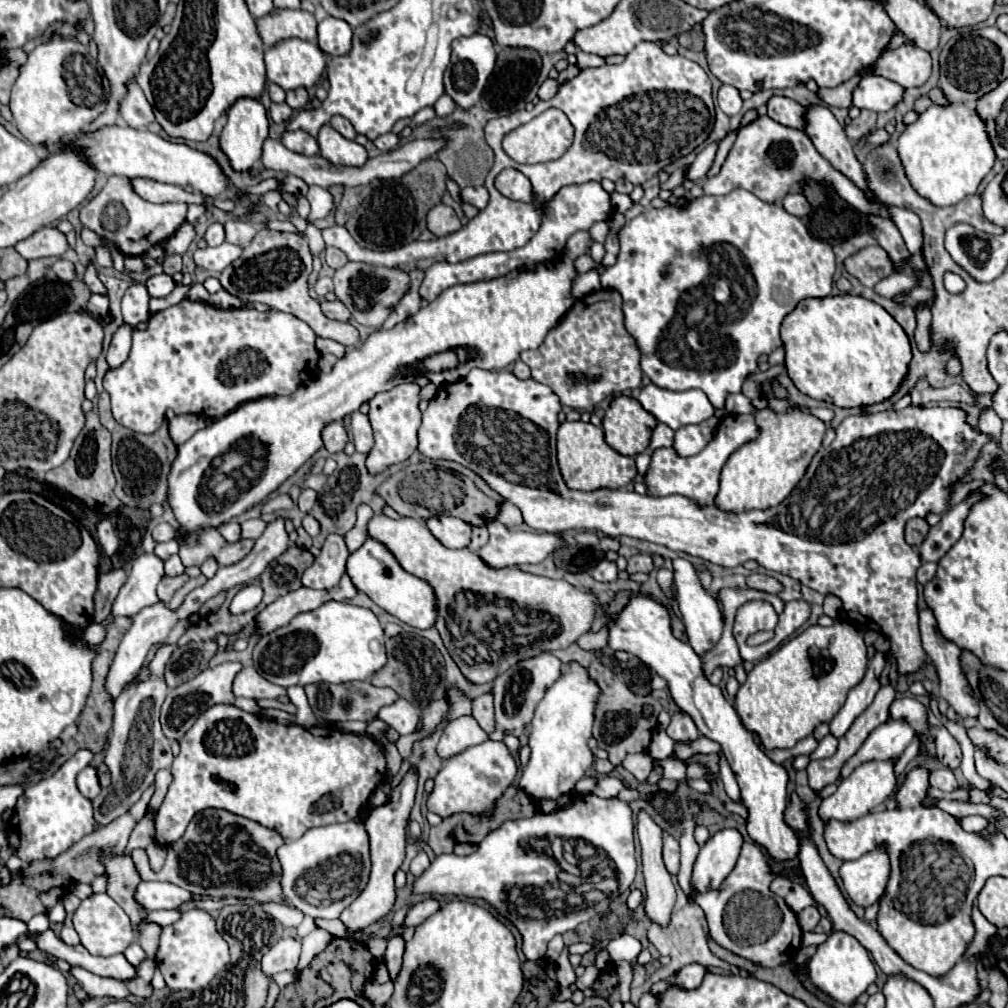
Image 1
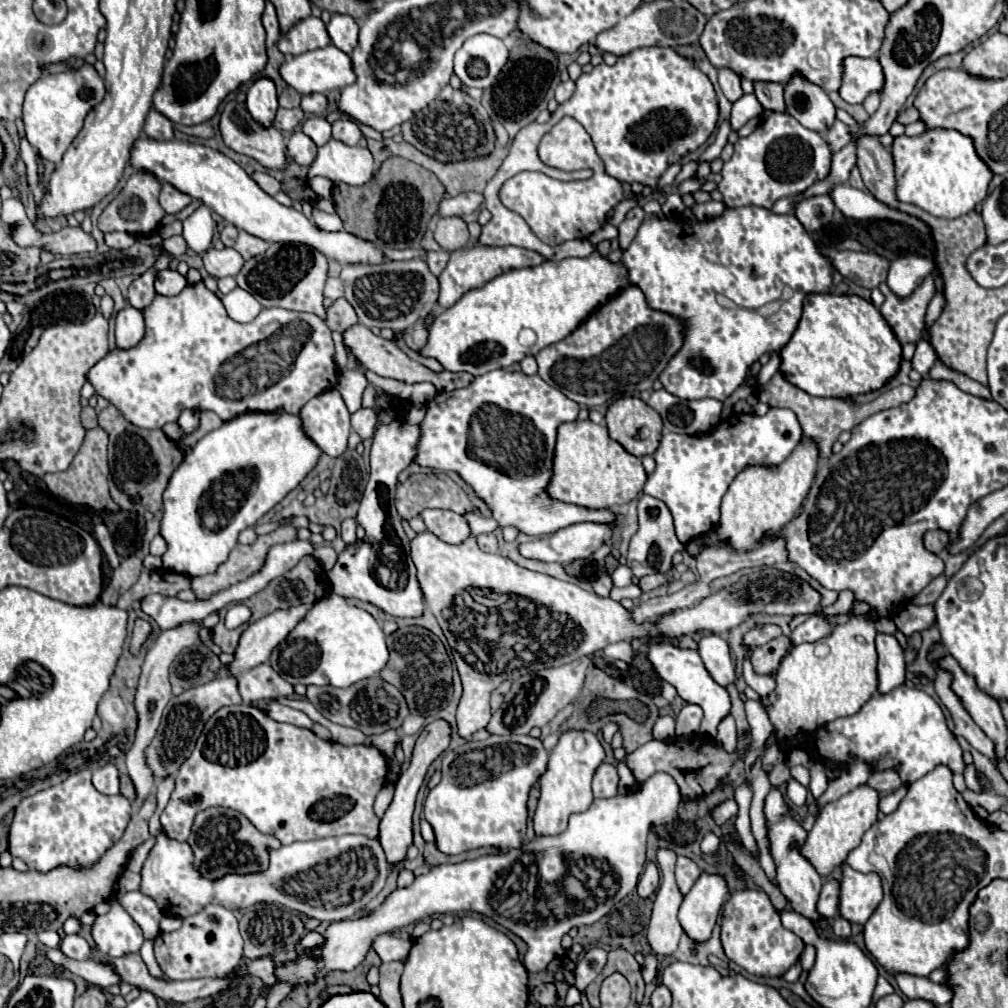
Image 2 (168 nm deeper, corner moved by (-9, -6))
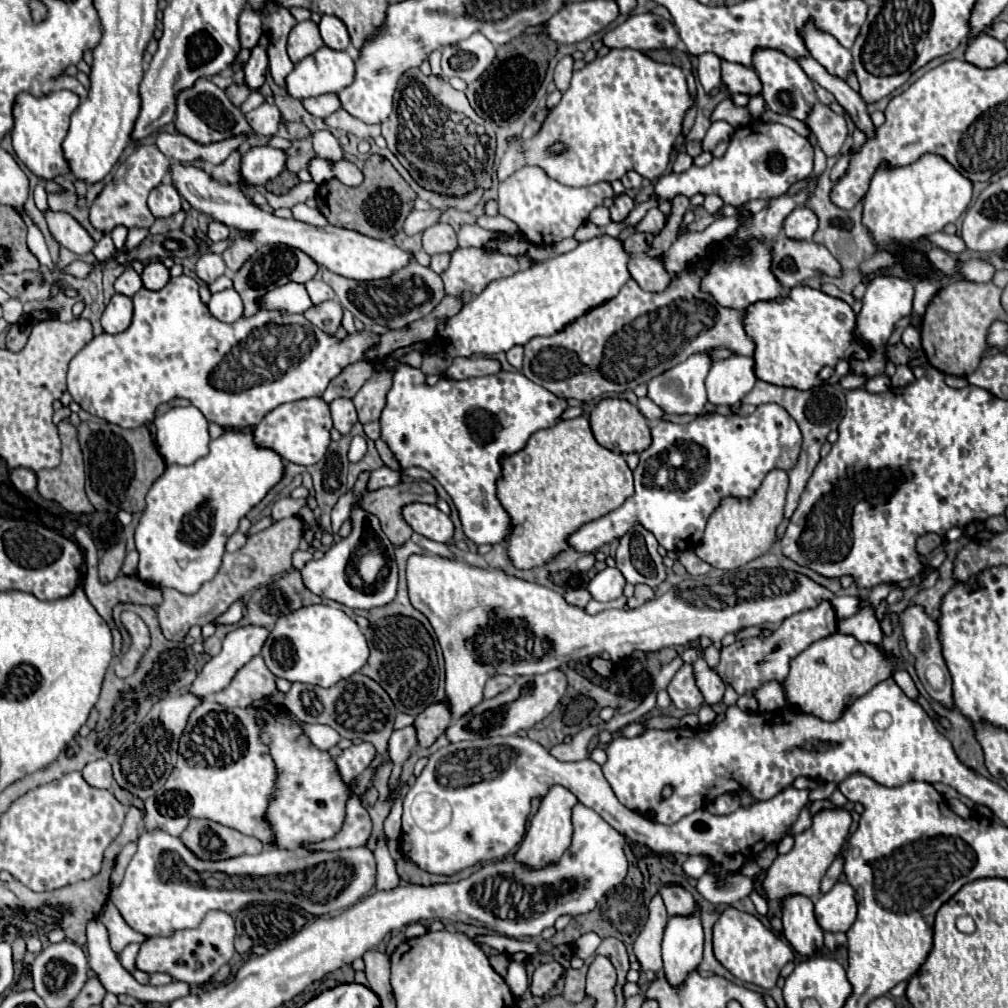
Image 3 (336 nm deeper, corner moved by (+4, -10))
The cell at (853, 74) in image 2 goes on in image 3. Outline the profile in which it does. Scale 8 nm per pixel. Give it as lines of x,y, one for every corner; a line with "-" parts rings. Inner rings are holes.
807,27
807,31
803,31
803,39
807,39
811,57
819,61
829,75
847,81
847,77
853,73
853,55
849,49
841,47
837,39
831,39
831,35
815,31
815,27

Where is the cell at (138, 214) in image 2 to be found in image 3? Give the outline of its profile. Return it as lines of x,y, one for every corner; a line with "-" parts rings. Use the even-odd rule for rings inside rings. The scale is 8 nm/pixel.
155,145
137,147
135,153
131,153
119,165
117,173
113,175
113,181
109,185
105,185
101,195
93,201
91,211
89,211
91,225
97,231
103,231
105,235
109,235
117,225
123,225
127,229
131,229
131,227
151,227
155,217
151,215
149,207
147,207
147,195
153,187
157,187
163,181
163,177
169,171
169,165
171,165
169,159
161,151
155,151

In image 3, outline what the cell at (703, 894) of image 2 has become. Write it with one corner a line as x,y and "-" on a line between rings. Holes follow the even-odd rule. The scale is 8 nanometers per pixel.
695,903
691,915
673,915
667,921
663,937
665,977
671,985
683,983
703,957
703,925
701,911

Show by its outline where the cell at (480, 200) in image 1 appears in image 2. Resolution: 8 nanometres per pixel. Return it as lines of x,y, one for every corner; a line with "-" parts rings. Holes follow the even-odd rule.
464,193
456,197
446,197
440,201
438,217
452,217
452,215
468,215
482,205
484,197
480,193

